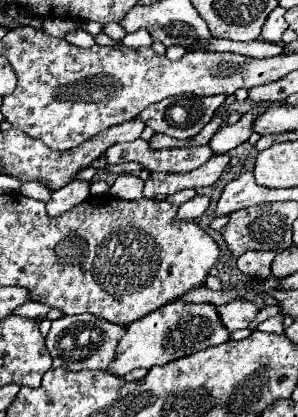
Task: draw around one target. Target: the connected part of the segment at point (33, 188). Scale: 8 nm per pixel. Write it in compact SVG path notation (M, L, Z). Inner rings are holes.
M37 181L25 182L20 188L20 194L46 203L52 192Z

